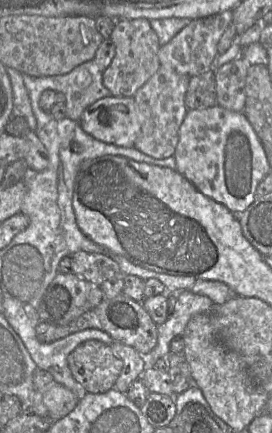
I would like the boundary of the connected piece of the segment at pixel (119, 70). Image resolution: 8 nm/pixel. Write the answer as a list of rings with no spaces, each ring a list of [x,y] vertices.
[[[138,18],[133,20],[116,20],[109,38],[116,49],[109,67],[103,72],[103,85],[112,96],[133,97],[136,92],[158,71],[161,64],[158,52],[161,47],[150,20]]]

